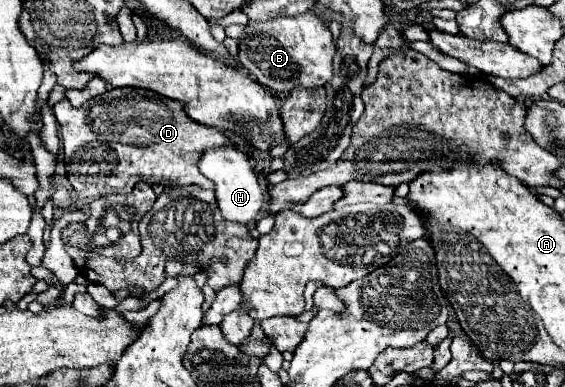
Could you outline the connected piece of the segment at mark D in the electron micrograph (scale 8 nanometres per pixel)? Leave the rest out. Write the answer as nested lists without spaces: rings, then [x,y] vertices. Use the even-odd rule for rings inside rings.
[[[111,88],[107,96],[93,98],[85,106],[71,106],[69,100],[61,100],[53,106],[57,116],[63,150],[65,150],[65,170],[71,186],[81,198],[101,198],[105,194],[129,194],[137,182],[165,182],[169,186],[187,186],[197,184],[201,188],[213,188],[197,168],[201,154],[209,146],[235,146],[235,142],[225,136],[221,130],[213,126],[199,124],[191,120],[183,104],[177,100],[169,100],[165,96],[153,94],[149,90],[135,90],[135,88]]]

